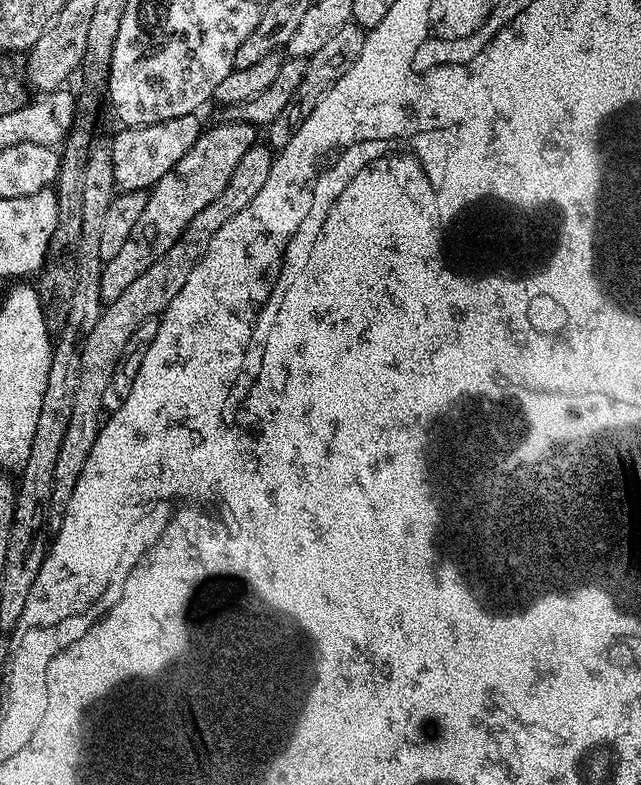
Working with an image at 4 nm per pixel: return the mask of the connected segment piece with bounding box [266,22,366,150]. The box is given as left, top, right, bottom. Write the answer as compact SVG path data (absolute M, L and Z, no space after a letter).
M350 22L342 26L342 30L334 34L334 38L329 38L322 46L322 50L318 50L318 54L307 57L306 74L302 74L302 83L298 86L294 98L290 98L288 105L282 109L282 114L278 114L278 118L274 118L274 122L267 125L266 132L269 140L267 143L273 149L279 150L287 146L290 138L298 134L302 122L310 118L310 110L314 110L314 106L318 106L320 99L332 89L334 82L338 82L338 78L342 78L342 74L346 74L346 70L350 70L354 62L358 62L358 54L362 54L365 35L365 29Z

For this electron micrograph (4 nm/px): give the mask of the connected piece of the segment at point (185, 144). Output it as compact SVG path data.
M193 114L137 128L121 127L121 132L110 140L117 189L125 192L148 190L158 182L158 178L162 178L162 174L174 170L174 162L178 162L194 142L198 142L202 131L200 118Z

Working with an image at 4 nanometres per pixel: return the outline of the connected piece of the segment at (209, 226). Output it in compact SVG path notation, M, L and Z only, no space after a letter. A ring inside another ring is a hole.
M260 142L250 150L246 150L242 162L238 162L234 174L230 174L230 182L226 182L226 190L222 190L222 194L218 194L218 198L214 202L210 202L210 206L198 210L198 214L194 214L194 218L190 218L190 226L186 226L186 230L182 230L178 242L174 242L174 246L170 246L170 250L166 250L166 254L162 258L158 258L158 262L154 262L154 266L150 266L150 270L145 270L136 281L130 282L127 290L118 298L114 298L114 302L103 305L94 330L90 330L90 334L85 336L84 343L80 345L82 370L78 374L78 390L74 393L74 410L70 414L66 434L62 437L62 451L58 454L58 463L54 465L54 490L50 505L50 516L53 521L58 522L64 516L66 506L70 502L70 494L74 494L74 486L78 486L82 466L86 466L86 458L90 458L90 449L93 448L94 442L98 438L102 423L102 413L104 412L102 393L106 391L106 385L110 383L110 377L114 375L114 370L122 358L122 350L126 350L126 342L130 342L130 338L134 338L134 330L138 330L138 326L142 326L142 322L146 322L146 318L160 316L170 306L170 302L174 302L178 290L182 290L186 278L190 278L190 270L194 270L194 266L198 266L198 262L206 254L214 234L218 234L218 230L222 230L222 226L226 226L226 222L230 222L230 218L234 218L234 214L246 210L246 206L250 206L250 202L254 202L258 190L262 190L266 178L270 178L273 159L273 149Z

